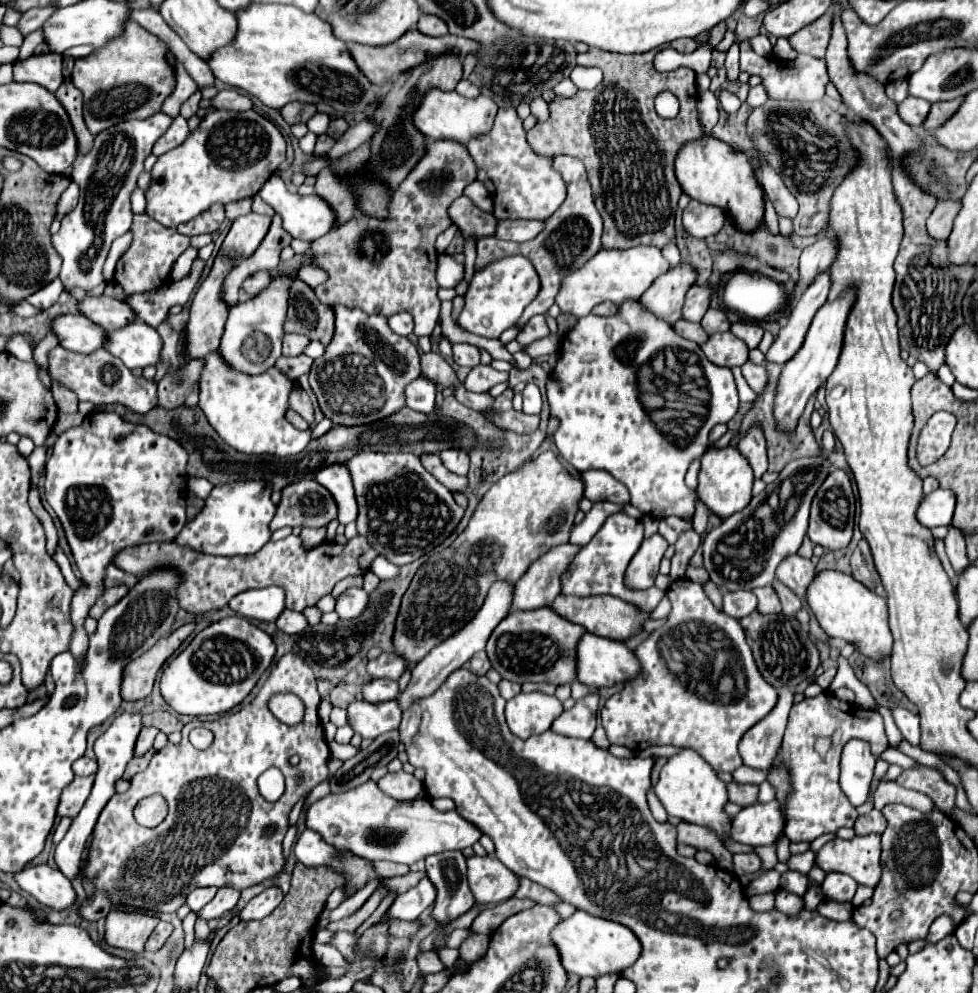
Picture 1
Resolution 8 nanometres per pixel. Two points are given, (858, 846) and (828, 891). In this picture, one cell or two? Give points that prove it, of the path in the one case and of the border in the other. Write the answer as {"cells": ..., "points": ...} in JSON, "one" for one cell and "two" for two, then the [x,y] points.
{"cells":"two","points":[[827,874],[842,873],[845,875],[849,875],[850,878],[853,878],[858,883],[858,885]]}

